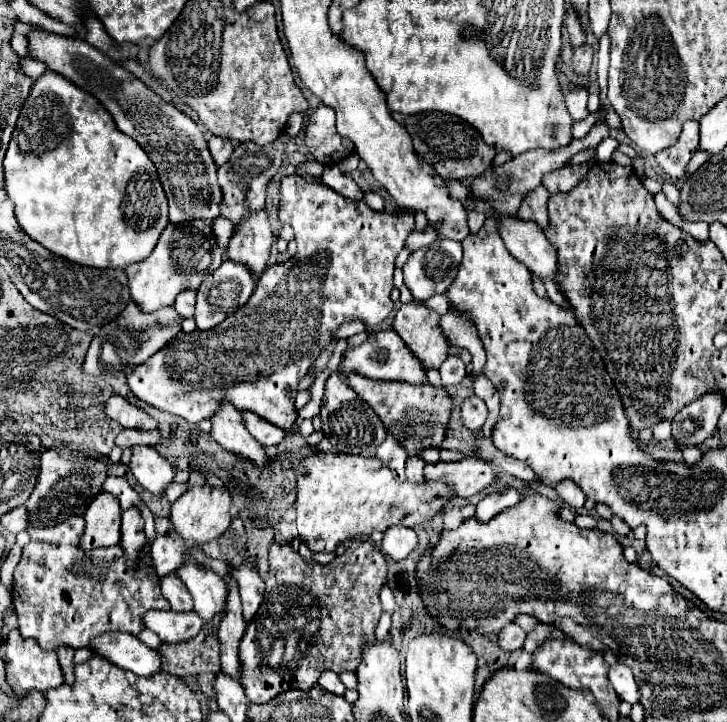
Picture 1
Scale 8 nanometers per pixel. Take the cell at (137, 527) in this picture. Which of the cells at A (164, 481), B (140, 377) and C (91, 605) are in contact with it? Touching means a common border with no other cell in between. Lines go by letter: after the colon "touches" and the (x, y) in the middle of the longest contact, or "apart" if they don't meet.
A: apart
B: apart
C: touches (126, 557)

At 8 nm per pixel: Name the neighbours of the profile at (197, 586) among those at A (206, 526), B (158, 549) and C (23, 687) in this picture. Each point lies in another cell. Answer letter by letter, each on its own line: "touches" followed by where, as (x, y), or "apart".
A: apart
B: touches (202, 566)
C: apart

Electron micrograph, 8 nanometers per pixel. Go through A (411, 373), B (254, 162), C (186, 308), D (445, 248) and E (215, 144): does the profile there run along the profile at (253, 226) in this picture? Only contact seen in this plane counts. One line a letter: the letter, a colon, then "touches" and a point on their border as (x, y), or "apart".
A: apart
B: touches (249, 214)
C: apart
D: apart
E: apart

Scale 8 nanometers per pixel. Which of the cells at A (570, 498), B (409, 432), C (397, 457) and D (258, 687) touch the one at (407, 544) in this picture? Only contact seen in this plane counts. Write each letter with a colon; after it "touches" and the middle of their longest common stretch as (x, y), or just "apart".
A: apart
B: apart
C: apart
D: touches (382, 552)

